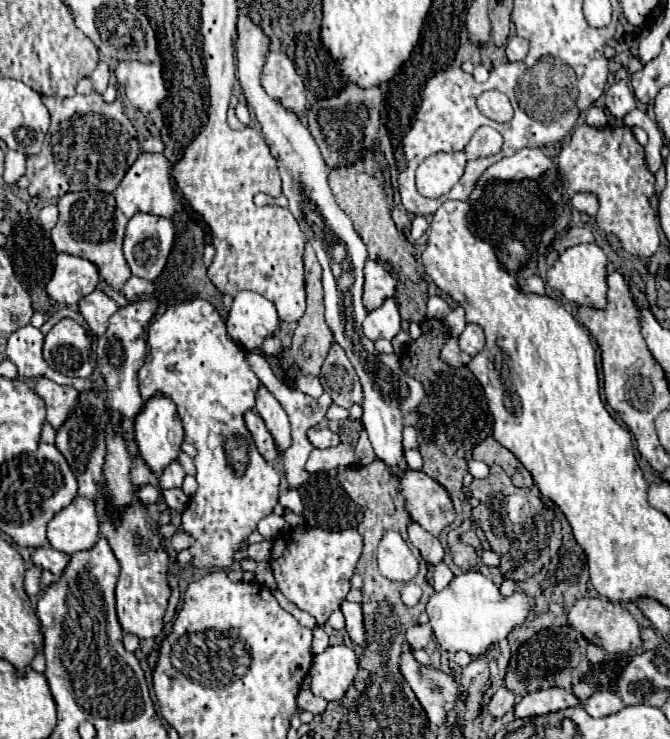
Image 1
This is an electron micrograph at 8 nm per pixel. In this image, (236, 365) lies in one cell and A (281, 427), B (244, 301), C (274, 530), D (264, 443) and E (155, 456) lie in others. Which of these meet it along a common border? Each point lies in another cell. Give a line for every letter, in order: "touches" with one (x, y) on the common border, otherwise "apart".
A: touches (255, 396)
B: touches (233, 339)
C: touches (261, 519)
D: touches (252, 438)
E: touches (176, 410)

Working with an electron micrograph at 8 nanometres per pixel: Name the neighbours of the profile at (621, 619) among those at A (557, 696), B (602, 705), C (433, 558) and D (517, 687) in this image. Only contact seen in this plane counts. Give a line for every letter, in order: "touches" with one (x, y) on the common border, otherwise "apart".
A: apart
B: apart
C: apart
D: touches (578, 632)

